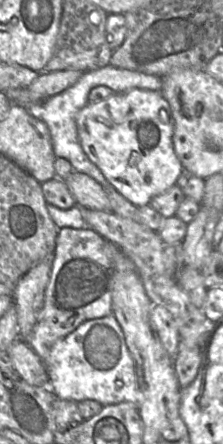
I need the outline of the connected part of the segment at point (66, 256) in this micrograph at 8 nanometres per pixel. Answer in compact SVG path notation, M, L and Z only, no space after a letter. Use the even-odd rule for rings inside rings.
M92 228L59 229L44 305L34 329L25 339L44 364L52 346L80 324L113 314L111 291L113 266L106 254L107 242L109 241Z

